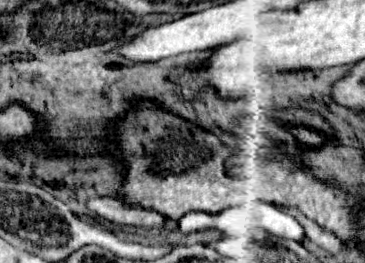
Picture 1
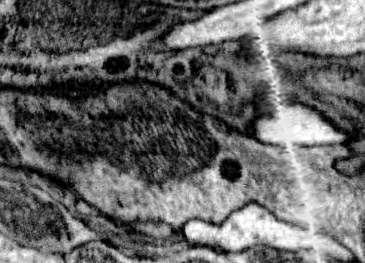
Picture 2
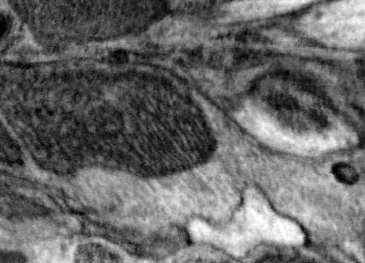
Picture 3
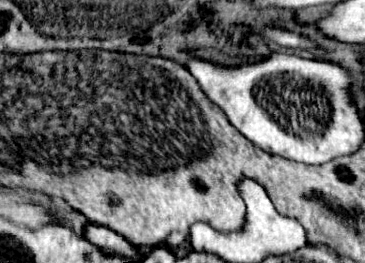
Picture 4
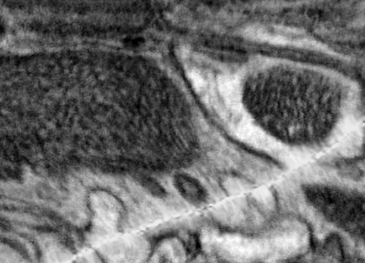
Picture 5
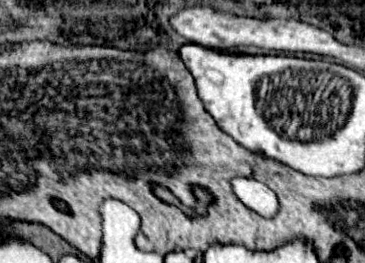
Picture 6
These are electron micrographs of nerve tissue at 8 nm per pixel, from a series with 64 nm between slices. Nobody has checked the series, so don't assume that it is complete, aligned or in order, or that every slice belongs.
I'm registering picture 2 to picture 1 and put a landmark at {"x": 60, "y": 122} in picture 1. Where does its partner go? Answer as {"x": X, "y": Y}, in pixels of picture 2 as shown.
{"x": 58, "y": 123}

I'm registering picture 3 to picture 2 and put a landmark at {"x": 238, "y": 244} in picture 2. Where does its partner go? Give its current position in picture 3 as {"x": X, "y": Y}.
{"x": 237, "y": 239}

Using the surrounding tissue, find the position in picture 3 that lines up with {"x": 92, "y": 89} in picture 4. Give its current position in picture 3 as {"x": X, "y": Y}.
{"x": 94, "y": 87}

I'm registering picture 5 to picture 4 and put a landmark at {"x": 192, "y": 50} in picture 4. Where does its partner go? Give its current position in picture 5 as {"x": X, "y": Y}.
{"x": 183, "y": 54}

